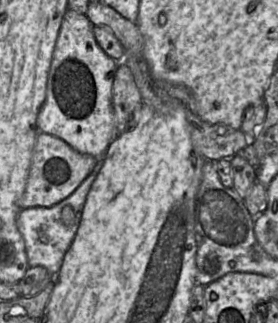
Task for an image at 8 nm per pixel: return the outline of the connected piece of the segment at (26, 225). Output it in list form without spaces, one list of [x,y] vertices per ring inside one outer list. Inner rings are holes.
[[[103,158],[97,159],[96,166],[80,186],[67,198],[52,207],[32,207],[21,209],[17,215],[16,225],[24,240],[29,267],[41,266],[48,270],[53,279],[57,277],[62,266],[65,253],[69,249],[79,227],[84,205],[90,188],[104,164]],[[71,207],[75,219],[72,225],[65,225],[61,220],[62,209]]]

